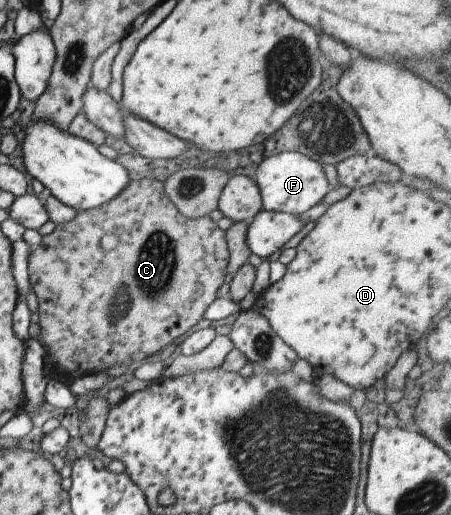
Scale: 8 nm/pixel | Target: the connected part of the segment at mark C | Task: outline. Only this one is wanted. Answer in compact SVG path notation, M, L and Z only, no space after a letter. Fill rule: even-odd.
M155 179L128 180L124 189L112 197L108 203L100 205L88 211L77 211L72 221L60 223L54 226L54 229L48 235L40 239L40 243L31 250L27 259L28 281L33 295L37 301L37 317L40 329L38 343L46 353L46 359L49 363L49 376L62 381L78 379L89 373L100 373L106 371L115 365L126 366L134 361L143 361L154 357L166 346L173 343L174 339L184 335L192 326L196 325L203 318L204 311L208 305L216 299L216 289L222 285L224 275L226 275L226 265L228 261L228 249L226 249L226 239L224 232L214 223L210 216L202 216L194 219L182 217L176 207L164 193L163 182ZM112 234L117 238L117 244L112 249L104 249L100 245L101 237Z

